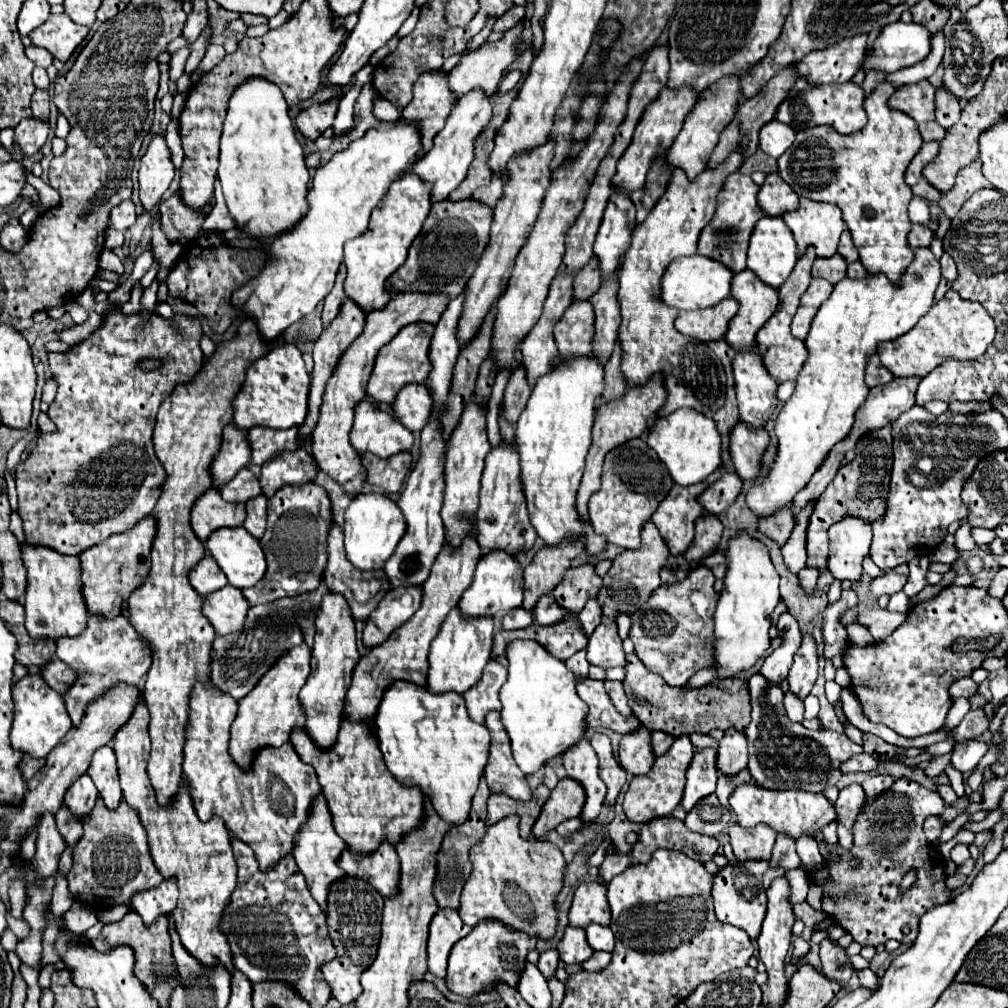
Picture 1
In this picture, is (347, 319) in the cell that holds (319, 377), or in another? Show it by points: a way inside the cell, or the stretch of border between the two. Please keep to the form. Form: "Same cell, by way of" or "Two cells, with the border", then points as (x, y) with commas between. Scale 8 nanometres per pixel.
Same cell, by way of (318, 355)

